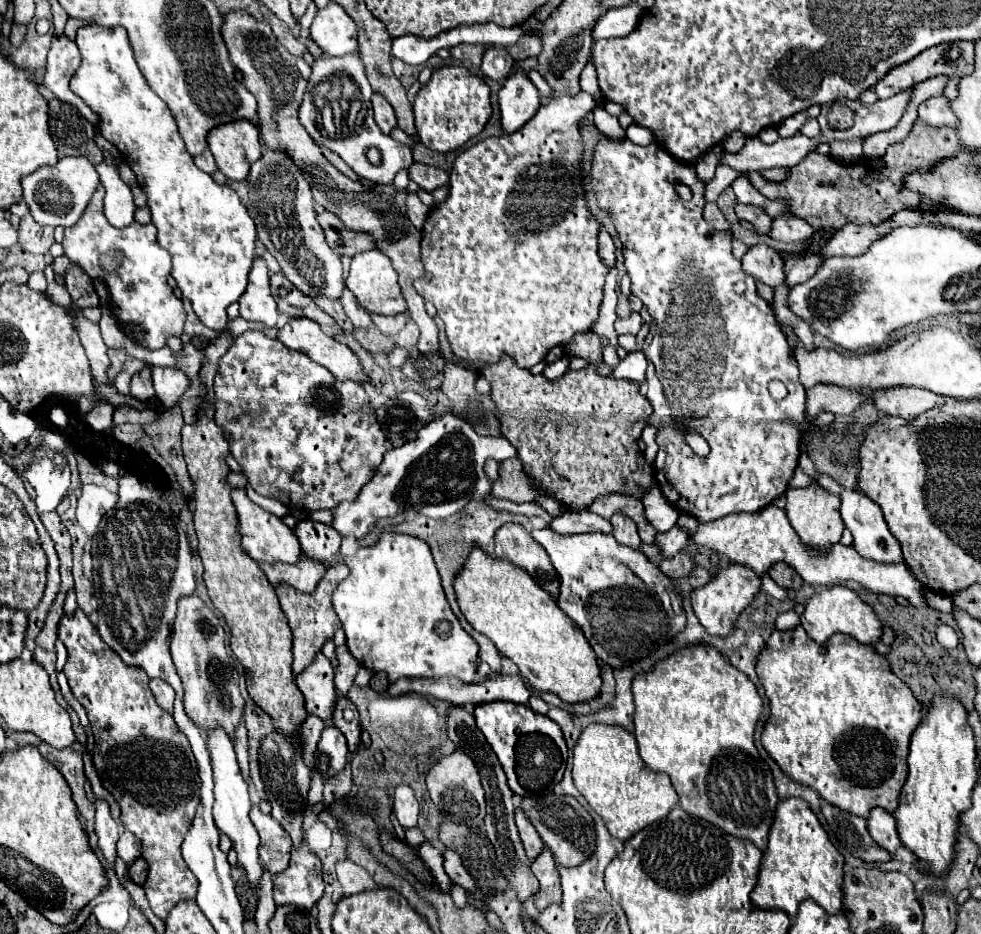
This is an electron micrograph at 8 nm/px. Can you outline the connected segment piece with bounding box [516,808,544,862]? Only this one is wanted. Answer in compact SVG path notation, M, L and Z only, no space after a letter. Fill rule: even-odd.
M518 808L516 810L516 826L518 826L518 832L520 832L520 838L522 838L522 844L526 848L526 856L530 858L530 862L544 850L544 842L540 840L536 828L532 828L528 816Z

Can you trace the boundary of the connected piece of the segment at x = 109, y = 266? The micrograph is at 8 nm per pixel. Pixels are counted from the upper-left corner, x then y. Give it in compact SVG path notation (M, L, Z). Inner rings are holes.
M100 184L100 188L94 192L84 216L74 226L64 230L66 232L66 238L62 242L64 252L74 264L80 264L92 280L94 278L102 280L108 286L110 298L112 298L112 310L114 310L114 316L120 326L124 326L128 330L140 328L142 330L142 342L140 342L142 346L146 346L150 350L162 348L162 346L166 346L168 336L172 336L172 334L180 336L184 332L184 322L186 322L186 312L182 308L182 300L176 298L172 288L168 286L168 276L172 270L170 252L158 244L156 226L152 222L150 224L132 222L128 228L114 228L102 212L102 198L104 198L104 188Z

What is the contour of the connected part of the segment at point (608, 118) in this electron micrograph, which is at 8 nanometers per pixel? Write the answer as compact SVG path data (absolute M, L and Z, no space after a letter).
M596 108L596 112L592 112L592 116L594 116L596 128L606 138L610 138L610 140L622 140L622 138L626 138L626 132L620 128L618 118L612 116L612 114L608 114L604 108Z

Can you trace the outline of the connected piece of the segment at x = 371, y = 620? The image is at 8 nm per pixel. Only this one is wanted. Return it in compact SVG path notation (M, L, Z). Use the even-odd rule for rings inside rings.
M382 532L380 540L374 544L374 546L366 546L366 548L360 548L356 556L346 556L344 558L344 564L350 568L350 576L346 580L342 580L332 596L332 606L342 622L342 628L346 632L346 646L350 650L350 654L360 662L360 666L372 670L372 672L386 672L388 674L388 680L390 682L396 682L398 678L438 678L438 676L456 676L460 678L462 682L474 682L476 678L476 666L478 666L478 644L476 640L460 626L458 618L454 616L454 612L450 610L450 604L444 596L444 590L442 590L442 584L440 584L440 576L438 576L438 570L436 570L436 564L432 560L432 552L428 548L428 544L420 538L414 538L414 536L408 536L408 534L396 534L396 532Z

